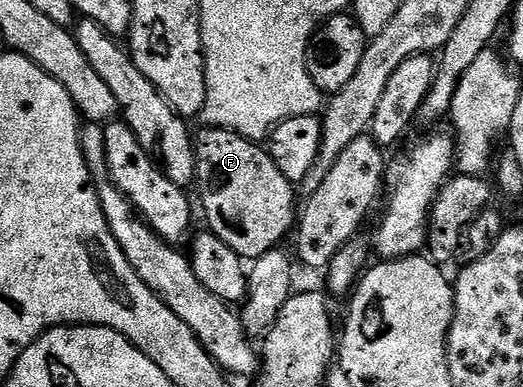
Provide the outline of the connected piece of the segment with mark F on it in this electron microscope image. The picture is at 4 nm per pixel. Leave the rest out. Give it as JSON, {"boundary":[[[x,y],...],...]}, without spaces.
{"boundary":[[[205,127],[201,131],[194,138],[195,183],[196,186],[199,185],[199,195],[210,232],[215,233],[227,246],[232,247],[233,251],[245,261],[255,260],[265,252],[278,248],[297,223],[294,184],[285,179],[285,175],[282,175],[273,163],[266,148],[260,144],[246,140],[235,132],[229,132],[228,129]]]}

